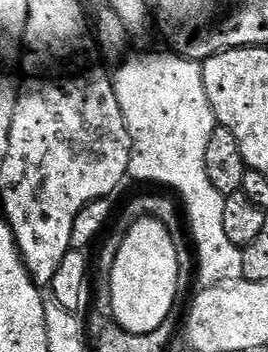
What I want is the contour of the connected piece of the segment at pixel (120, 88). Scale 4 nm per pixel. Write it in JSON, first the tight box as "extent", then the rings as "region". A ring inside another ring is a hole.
{"extent":[112,51,243,286],"region":[[[173,51],[165,52],[123,60],[123,65],[112,75],[114,94],[130,137],[129,176],[167,185],[182,196],[198,244],[198,273],[207,286],[222,285],[242,277],[243,250],[237,249],[224,232],[226,198],[208,183],[208,171],[204,167],[208,139],[212,139],[216,128],[214,112],[208,103],[208,91],[204,91],[202,65],[187,61]],[[142,133],[147,137],[143,145]]]}

